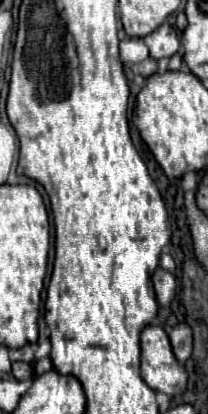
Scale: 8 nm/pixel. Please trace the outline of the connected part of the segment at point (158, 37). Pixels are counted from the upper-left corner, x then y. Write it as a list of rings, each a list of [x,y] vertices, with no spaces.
[[[162,24],[160,28],[156,28],[152,34],[148,34],[144,38],[148,50],[150,50],[150,56],[154,60],[160,60],[160,58],[170,58],[178,52],[180,48],[180,40],[174,32],[174,28],[170,24]]]

